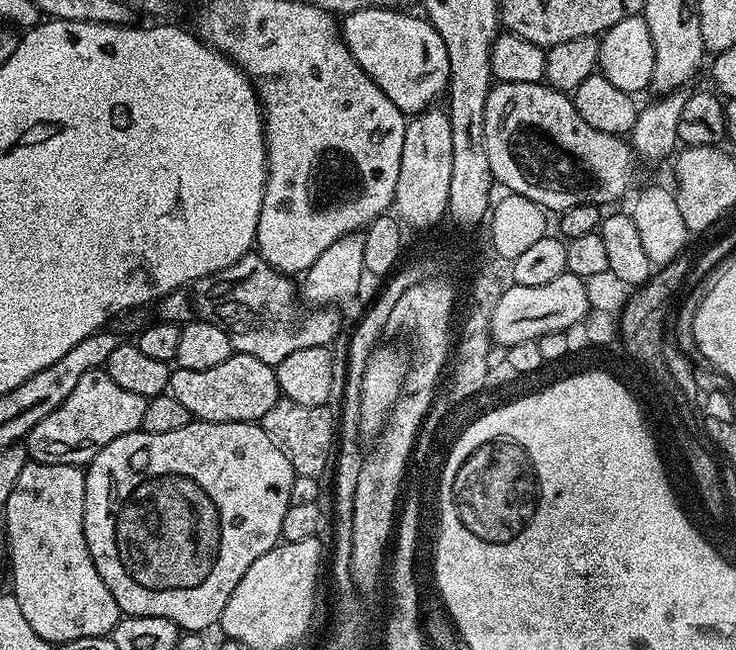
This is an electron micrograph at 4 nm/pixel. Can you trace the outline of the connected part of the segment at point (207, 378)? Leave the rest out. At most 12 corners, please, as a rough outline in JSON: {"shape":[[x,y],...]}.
{"shape":[[240,352],[176,368],[168,392],[196,420],[263,421],[275,367]]}

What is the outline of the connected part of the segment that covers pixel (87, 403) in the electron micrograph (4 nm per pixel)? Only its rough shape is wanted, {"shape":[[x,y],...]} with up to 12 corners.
{"shape":[[86,370],[26,437],[29,461],[87,465],[141,431],[148,400]]}

